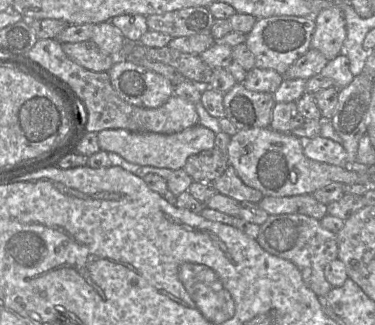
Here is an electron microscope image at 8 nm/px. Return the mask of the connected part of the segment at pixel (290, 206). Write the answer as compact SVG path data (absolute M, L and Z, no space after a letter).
M312 194L264 196L258 205L269 215L303 214L321 221L328 214L327 205L317 201Z

